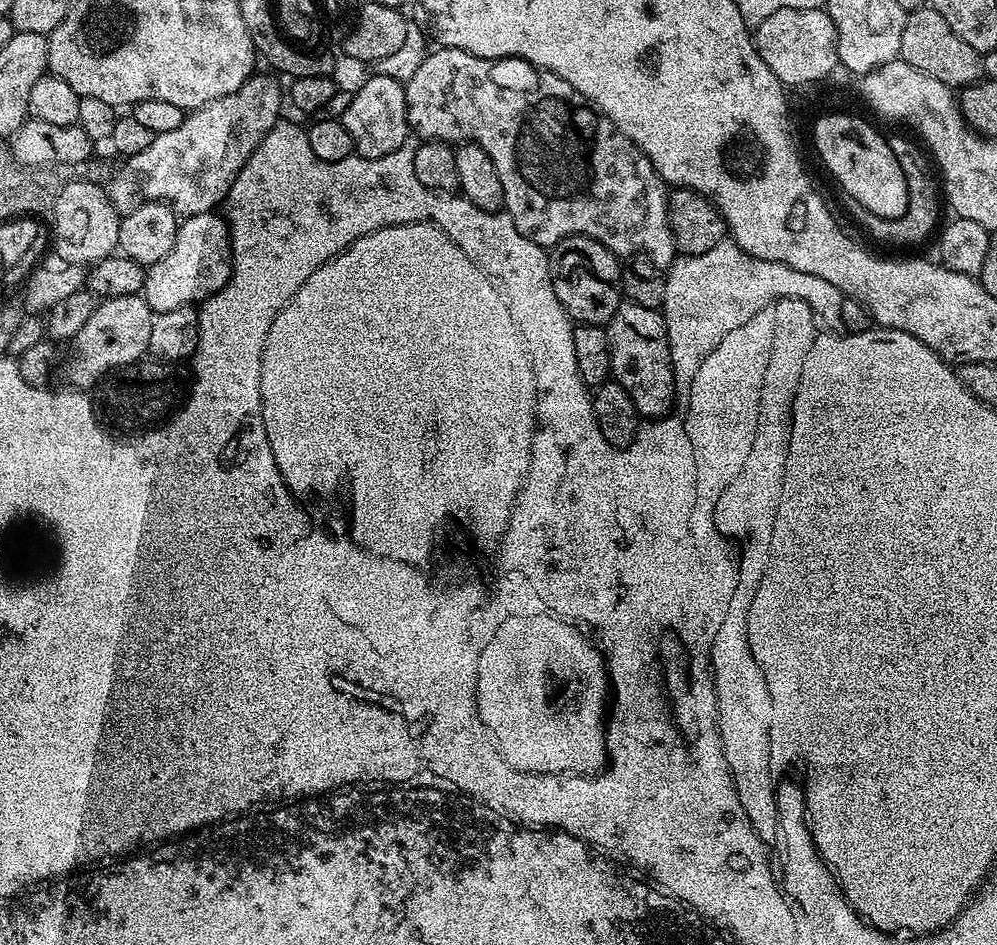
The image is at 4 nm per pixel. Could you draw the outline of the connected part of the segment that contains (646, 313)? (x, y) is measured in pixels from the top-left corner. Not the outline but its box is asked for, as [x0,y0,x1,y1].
[606,303,676,415]

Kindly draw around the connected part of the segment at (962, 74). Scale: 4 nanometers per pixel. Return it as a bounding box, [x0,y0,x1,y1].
[899,6,981,88]

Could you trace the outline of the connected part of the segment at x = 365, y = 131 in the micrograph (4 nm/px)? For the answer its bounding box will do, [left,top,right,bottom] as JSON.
[342,75,410,158]

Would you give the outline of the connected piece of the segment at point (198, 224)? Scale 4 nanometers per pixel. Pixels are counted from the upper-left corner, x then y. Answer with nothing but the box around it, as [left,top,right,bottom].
[142,210,232,313]

